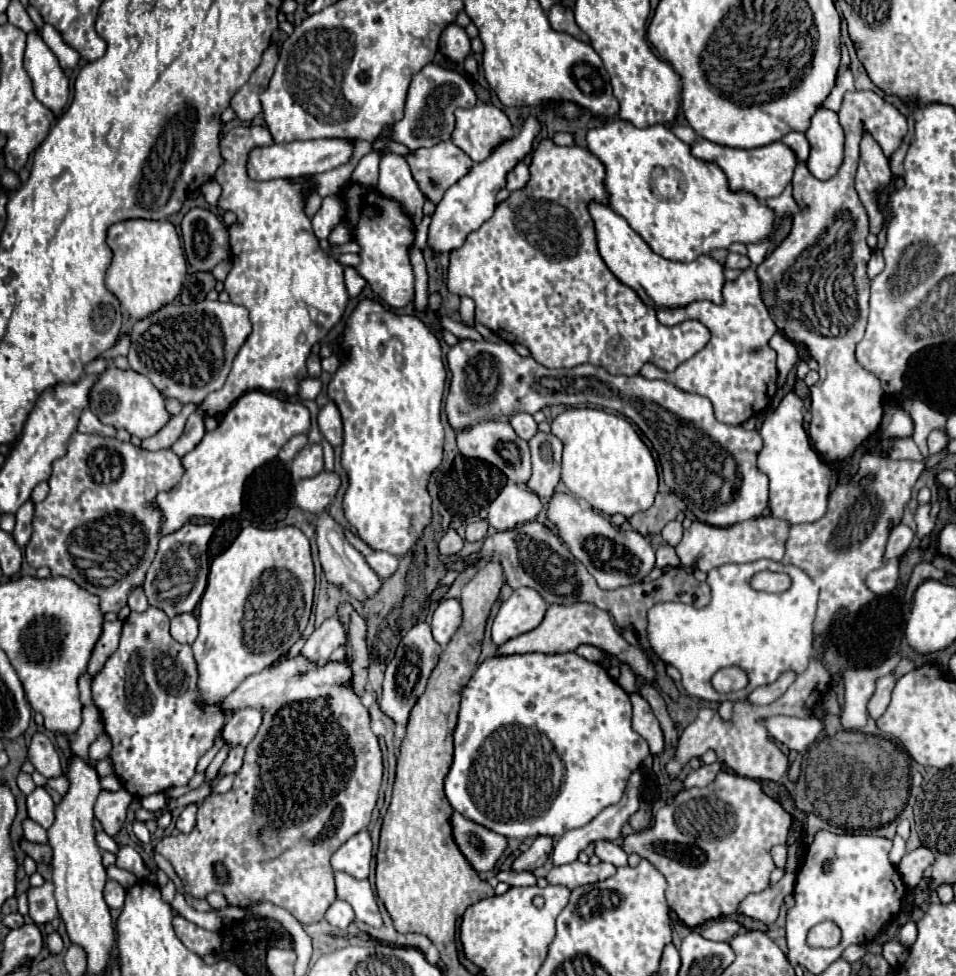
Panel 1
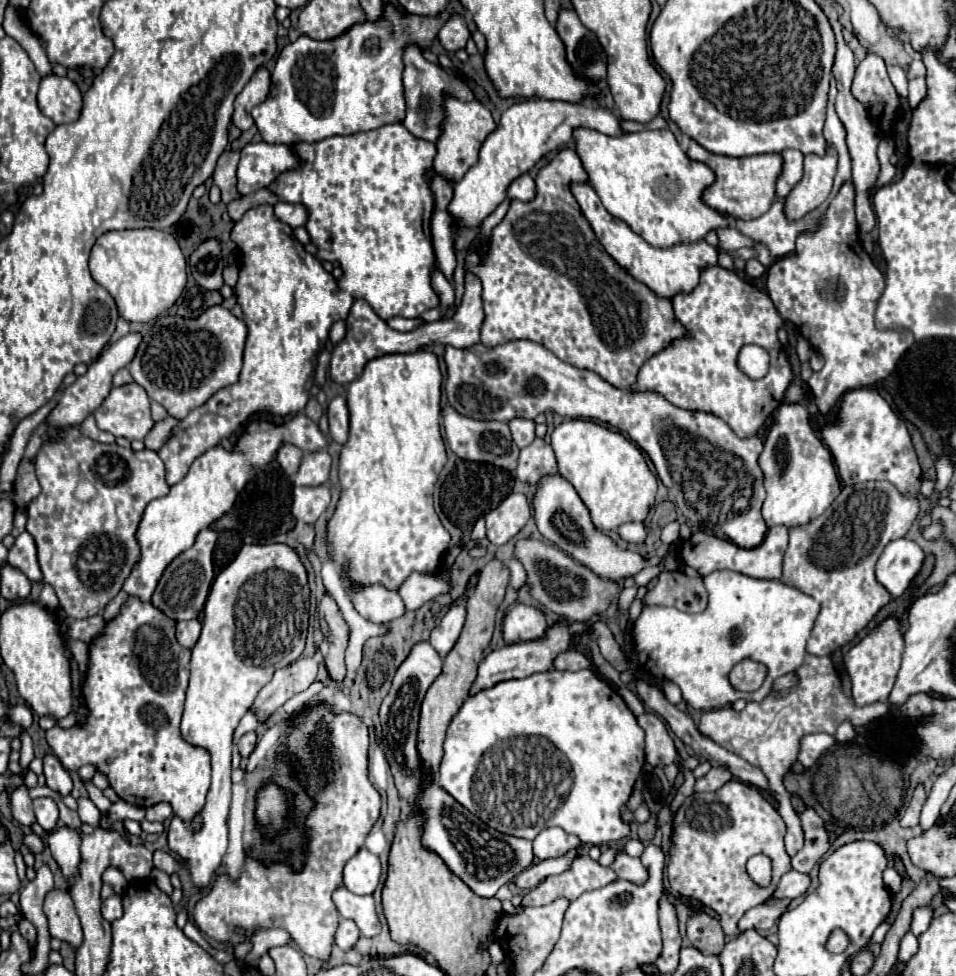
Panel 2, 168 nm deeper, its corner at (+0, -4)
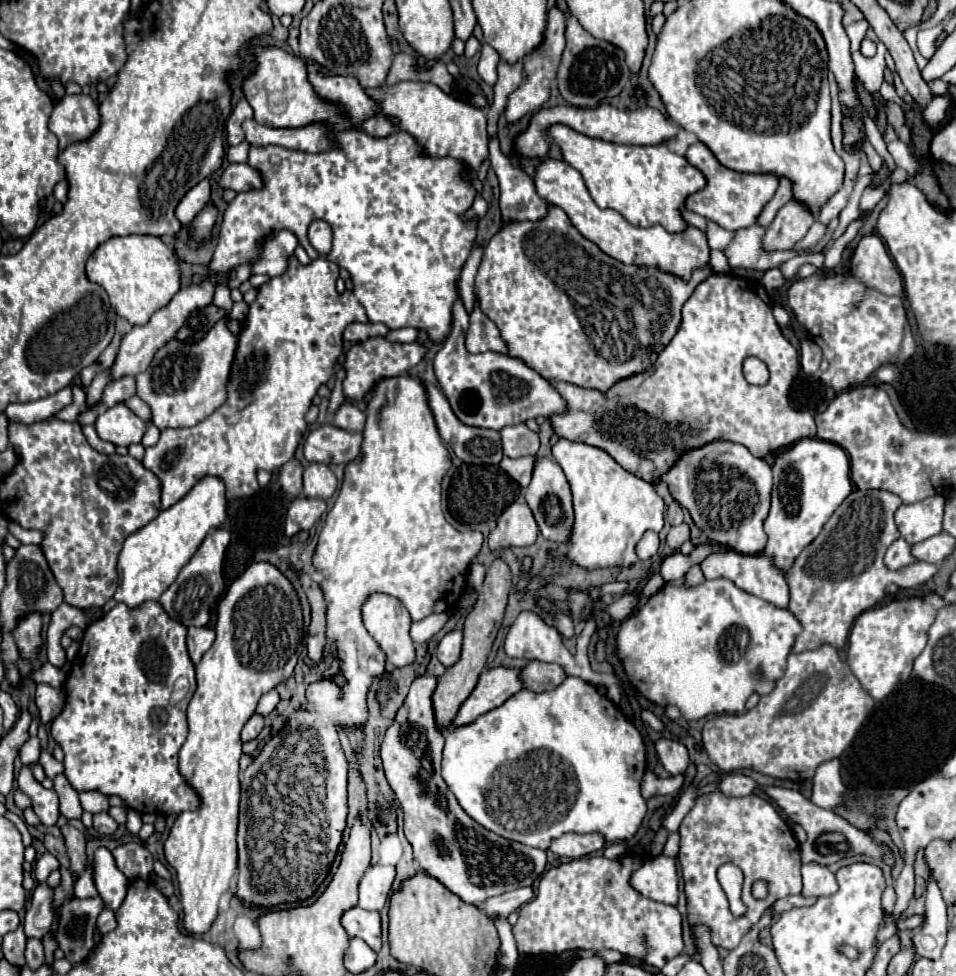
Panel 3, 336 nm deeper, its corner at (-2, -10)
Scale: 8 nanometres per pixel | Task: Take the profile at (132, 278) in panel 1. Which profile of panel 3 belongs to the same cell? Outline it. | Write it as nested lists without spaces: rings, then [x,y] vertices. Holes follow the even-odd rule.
[[[153,235],[111,237],[109,241],[101,243],[93,251],[93,255],[87,259],[87,277],[93,283],[99,283],[107,291],[109,301],[113,309],[117,311],[117,315],[125,317],[131,325],[145,325],[149,317],[153,315],[153,311],[157,311],[159,307],[165,307],[173,299],[173,295],[177,295],[177,291],[181,289],[181,269],[179,269],[179,261],[173,249]]]

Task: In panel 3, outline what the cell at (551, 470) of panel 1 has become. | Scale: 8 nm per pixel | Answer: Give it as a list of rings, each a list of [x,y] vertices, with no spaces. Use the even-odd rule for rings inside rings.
[[[525,455],[525,457],[517,457],[517,459],[503,457],[501,469],[503,469],[511,479],[515,479],[521,487],[527,487],[529,481],[531,481],[531,475],[533,475],[535,461],[537,461],[537,457],[533,457],[533,455]]]

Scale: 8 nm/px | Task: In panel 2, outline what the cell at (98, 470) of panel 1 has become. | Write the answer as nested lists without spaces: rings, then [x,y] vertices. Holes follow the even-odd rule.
[[[77,427],[59,429],[55,437],[45,439],[35,455],[35,471],[41,485],[41,493],[27,505],[27,531],[37,539],[37,555],[43,571],[43,581],[49,583],[71,619],[85,619],[85,615],[97,615],[105,605],[121,591],[121,585],[129,577],[133,565],[139,561],[139,545],[135,539],[137,525],[149,501],[167,495],[165,465],[155,451],[123,449],[119,445],[103,445],[85,437]],[[89,481],[97,493],[89,493],[89,499],[77,499],[75,491],[79,483]]]

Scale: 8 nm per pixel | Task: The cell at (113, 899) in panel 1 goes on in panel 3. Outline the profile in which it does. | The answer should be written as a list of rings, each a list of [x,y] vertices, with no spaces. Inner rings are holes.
[[[103,909],[101,915],[97,917],[97,929],[105,935],[109,931],[113,931],[117,927],[117,921],[115,921],[115,913],[111,909]]]

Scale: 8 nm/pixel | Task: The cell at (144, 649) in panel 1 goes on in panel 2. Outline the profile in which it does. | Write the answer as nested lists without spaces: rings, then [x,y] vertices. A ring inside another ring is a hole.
[[[127,597],[119,615],[107,621],[99,637],[89,643],[89,665],[83,681],[83,699],[89,709],[87,717],[69,729],[57,725],[47,729],[47,743],[59,757],[61,765],[67,771],[93,765],[109,779],[111,787],[123,801],[145,809],[167,802],[175,815],[191,821],[203,809],[211,785],[211,757],[205,749],[185,743],[179,733],[189,683],[189,659],[191,651],[177,643],[175,621],[167,619],[167,615],[151,603],[145,603],[139,597]]]

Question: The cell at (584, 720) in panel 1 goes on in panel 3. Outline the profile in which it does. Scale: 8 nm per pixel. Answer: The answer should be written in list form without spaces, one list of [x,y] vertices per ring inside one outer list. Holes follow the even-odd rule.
[[[567,677],[559,687],[551,689],[551,691],[535,693],[531,689],[521,689],[519,693],[511,695],[503,705],[479,715],[473,723],[461,725],[461,727],[455,727],[453,731],[449,731],[445,735],[441,777],[447,783],[447,787],[453,791],[453,795],[457,797],[459,805],[467,811],[467,815],[471,815],[485,829],[489,829],[505,839],[519,841],[519,843],[539,847],[539,849],[547,849],[553,839],[561,837],[567,831],[573,831],[573,833],[599,833],[607,843],[619,843],[619,841],[631,839],[637,833],[637,829],[645,817],[645,811],[647,811],[645,799],[639,793],[639,785],[645,775],[645,755],[647,755],[647,749],[645,749],[641,733],[615,707],[615,703],[609,701],[605,695],[601,695],[591,683],[587,683],[579,677]]]

